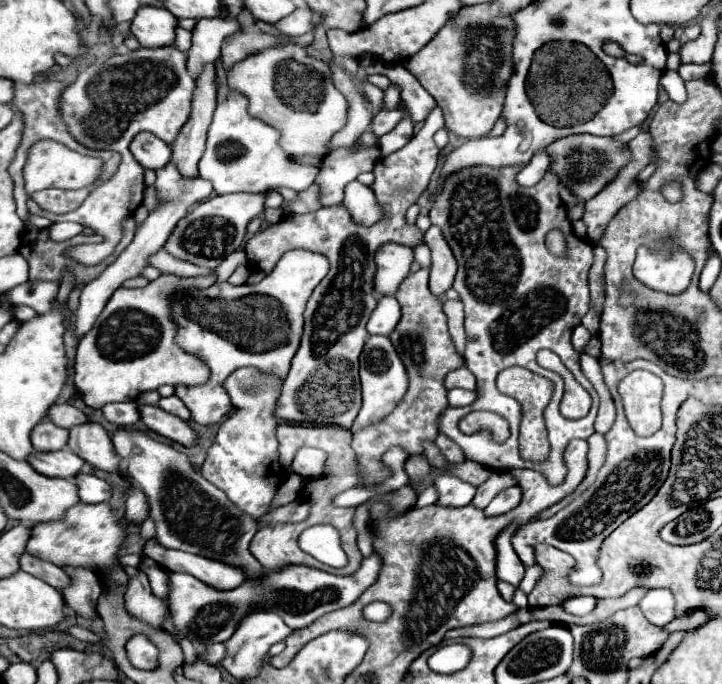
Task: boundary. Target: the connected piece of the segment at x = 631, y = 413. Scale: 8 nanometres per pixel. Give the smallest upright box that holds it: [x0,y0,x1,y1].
[619,371,663,435]

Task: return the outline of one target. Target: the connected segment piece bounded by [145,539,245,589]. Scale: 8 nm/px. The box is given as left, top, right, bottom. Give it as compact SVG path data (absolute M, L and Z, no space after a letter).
M155 539L147 541L145 555L155 559L159 565L167 567L169 571L183 571L183 573L195 575L201 581L207 581L207 585L215 589L235 589L245 581L245 573L241 567L233 567L223 561L207 559L195 553L165 549Z

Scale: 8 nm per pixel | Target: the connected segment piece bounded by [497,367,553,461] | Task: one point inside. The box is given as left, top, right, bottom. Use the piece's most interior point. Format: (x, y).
(534, 392)

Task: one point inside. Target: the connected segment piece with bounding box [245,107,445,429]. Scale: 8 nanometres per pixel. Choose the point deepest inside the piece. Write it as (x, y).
(322, 388)

